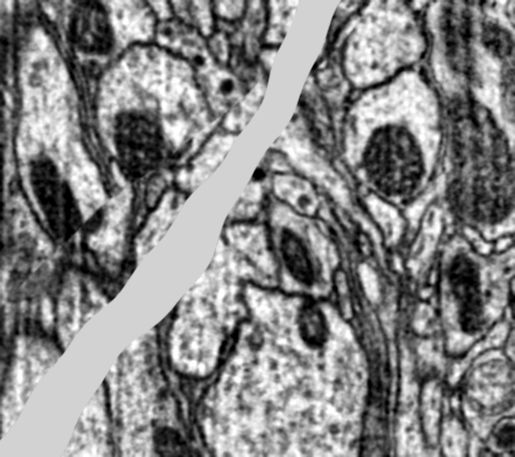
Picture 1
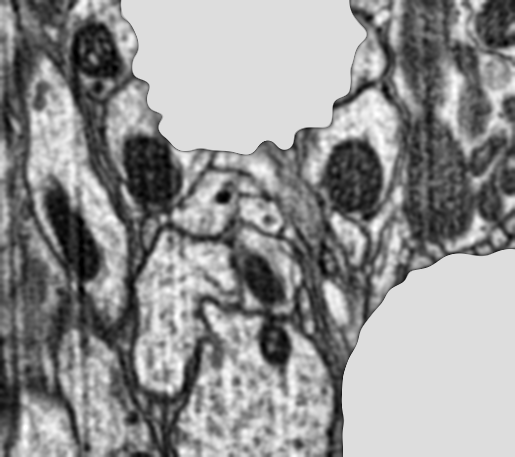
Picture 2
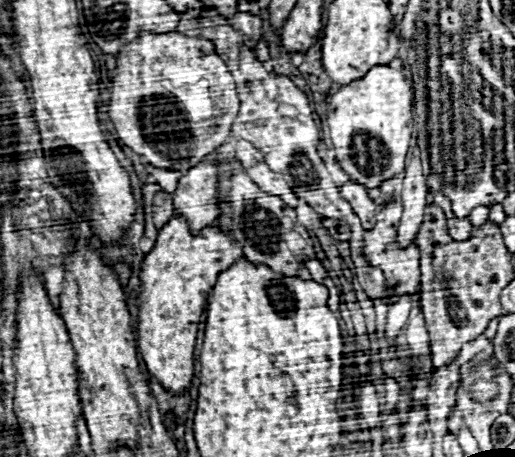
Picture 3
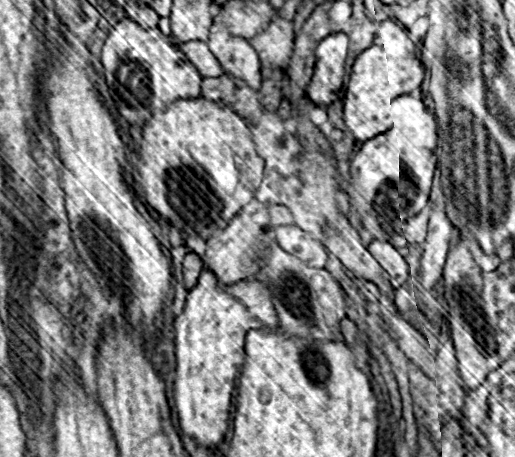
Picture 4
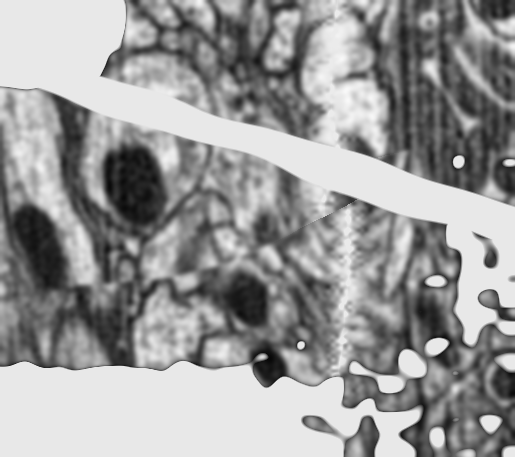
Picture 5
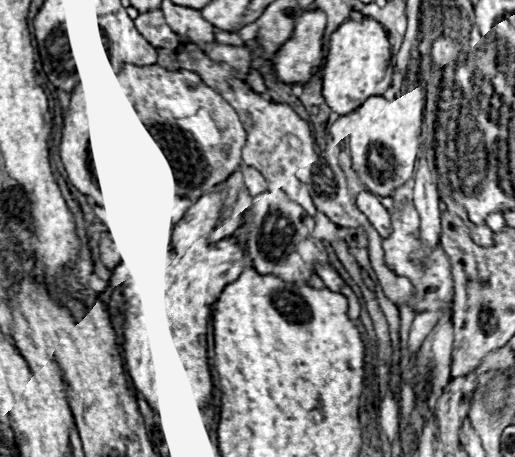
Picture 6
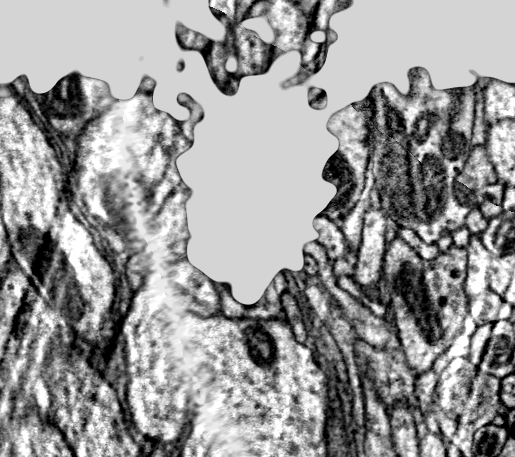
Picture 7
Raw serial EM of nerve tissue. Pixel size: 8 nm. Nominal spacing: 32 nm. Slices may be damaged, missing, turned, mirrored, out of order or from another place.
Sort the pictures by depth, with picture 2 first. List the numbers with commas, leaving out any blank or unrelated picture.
2, 1, 7, 4, 5, 3, 6

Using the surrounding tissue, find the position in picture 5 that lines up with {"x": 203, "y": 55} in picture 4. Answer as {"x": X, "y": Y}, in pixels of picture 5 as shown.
{"x": 162, "y": 8}

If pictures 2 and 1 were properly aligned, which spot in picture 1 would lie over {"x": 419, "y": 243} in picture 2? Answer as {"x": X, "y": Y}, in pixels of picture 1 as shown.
{"x": 458, "y": 230}

